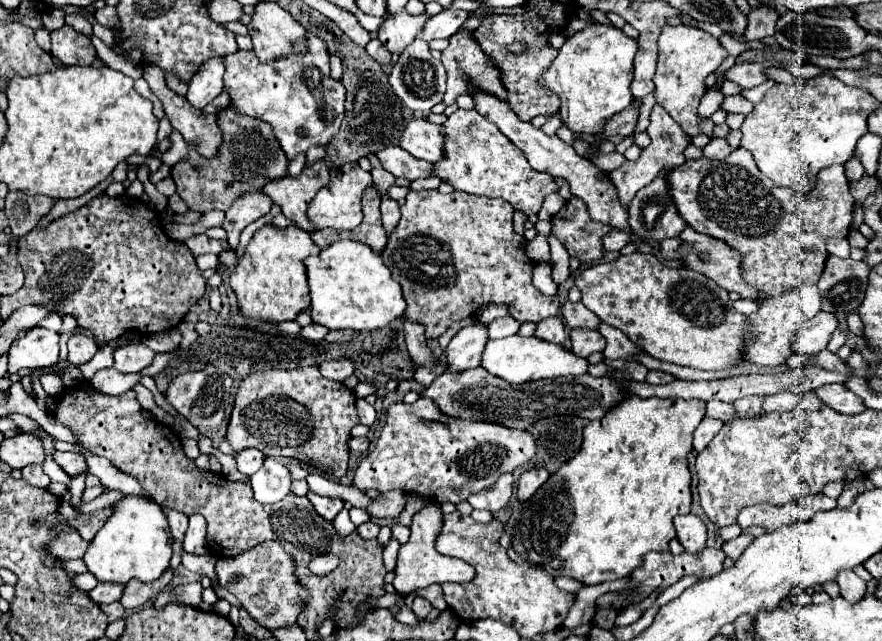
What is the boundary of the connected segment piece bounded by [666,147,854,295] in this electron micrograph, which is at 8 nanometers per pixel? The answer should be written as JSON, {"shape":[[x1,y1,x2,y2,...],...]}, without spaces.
{"shape":[[736,149,726,161,686,161,684,165,672,169,666,175,668,193,676,203,680,217,700,233,706,233,716,239,728,241,734,249,744,253,744,277,750,285,760,289,764,295,780,295,786,287,800,285,800,281,818,281,824,271,824,261,828,257,826,237,846,237,852,211,854,197,850,195,850,183,842,165,832,165,822,169,818,175,816,187,808,195,800,195,788,187,774,185,754,163,752,153,746,149]]}

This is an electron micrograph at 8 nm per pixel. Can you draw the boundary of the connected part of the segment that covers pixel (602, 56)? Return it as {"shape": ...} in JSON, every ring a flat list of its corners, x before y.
{"shape":[[592,23,590,27,574,33,572,37,566,39,566,43,560,47,558,57,554,59,552,67,548,73,540,79,542,85,550,87,554,93,558,93,562,105,560,105,560,117,562,123,576,131,576,133,586,133,586,135,596,135,604,127,604,121,610,119,614,113,626,109,632,103,632,91,630,83,634,77,634,55,638,53,638,41,628,37,622,29,614,25,604,25,604,23]]}

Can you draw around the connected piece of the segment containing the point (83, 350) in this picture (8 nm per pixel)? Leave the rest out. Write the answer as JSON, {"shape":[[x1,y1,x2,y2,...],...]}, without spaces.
{"shape":[[74,335,68,341,68,359,74,365,90,361,96,351,98,351,98,345,94,343,94,339,90,339,86,335]]}

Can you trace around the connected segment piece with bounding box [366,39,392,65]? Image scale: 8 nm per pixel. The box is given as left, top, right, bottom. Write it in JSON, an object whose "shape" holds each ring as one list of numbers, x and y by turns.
{"shape":[[372,39,368,45,366,45,366,51,376,59,376,61,380,61,382,65,384,63,390,63,390,51,380,43,380,39]]}

